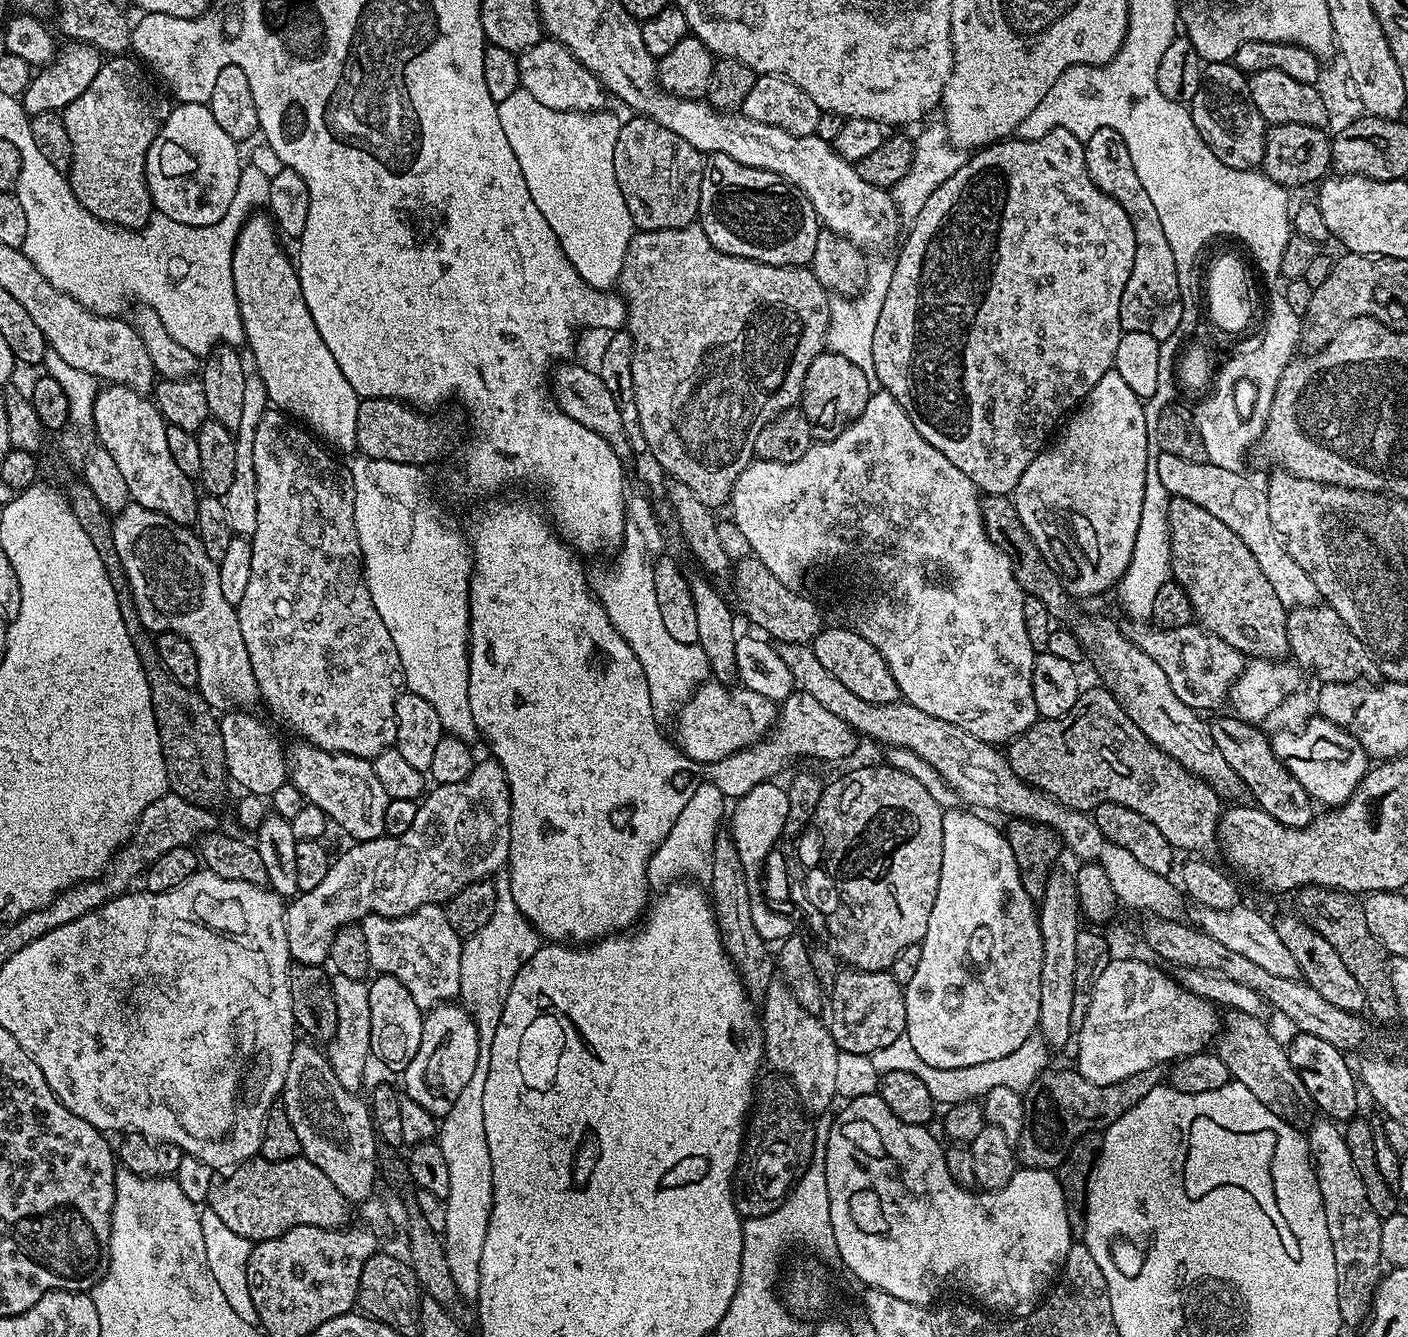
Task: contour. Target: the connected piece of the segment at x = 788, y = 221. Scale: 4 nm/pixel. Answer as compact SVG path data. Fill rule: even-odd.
M713 152L705 159L698 223L706 238L710 238L710 242L714 242L718 250L770 266L811 265L814 246L818 246L818 234L822 231L814 206L810 198L802 194L802 190L770 170L744 166L725 152Z

